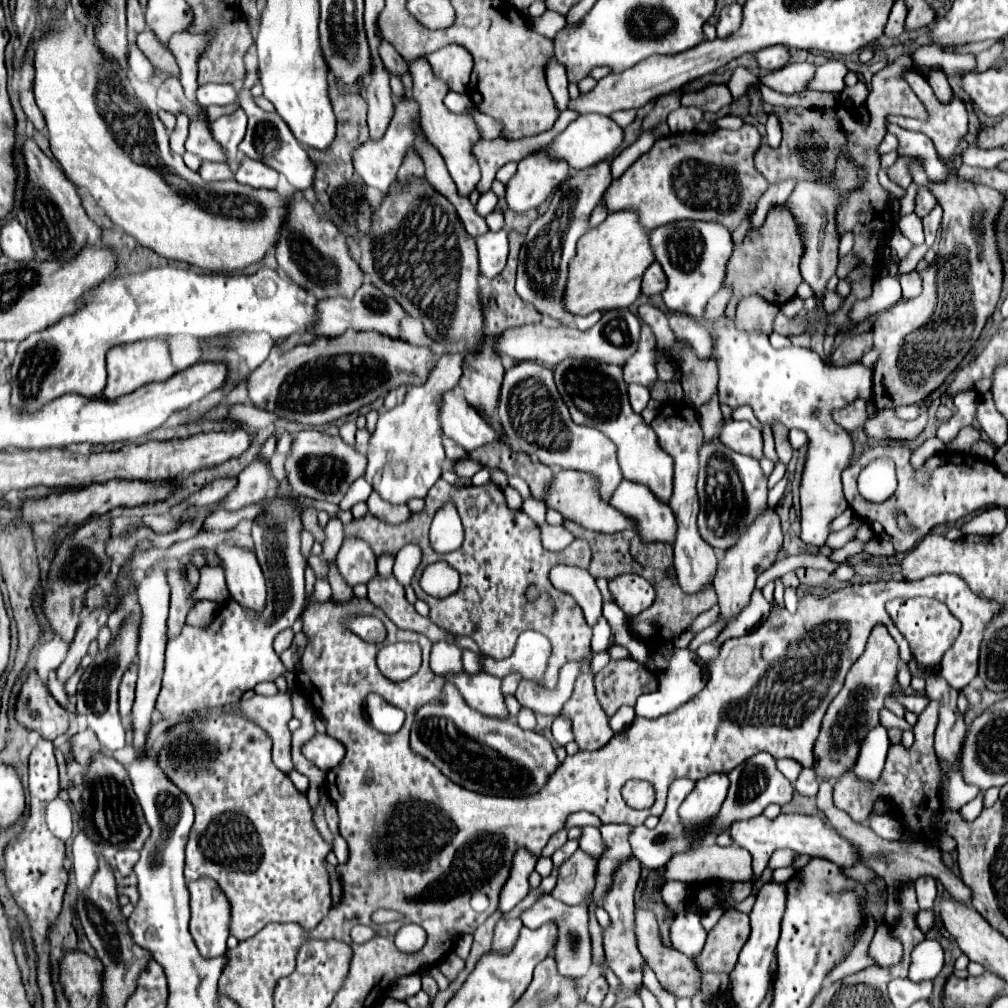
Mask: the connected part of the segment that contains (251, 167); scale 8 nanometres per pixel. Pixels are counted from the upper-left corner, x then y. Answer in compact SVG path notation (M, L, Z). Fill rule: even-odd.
M246 156L240 160L240 166L238 166L234 178L240 184L248 184L252 188L270 188L270 190L274 190L276 184L278 184L278 172L276 170L268 168L266 164L258 162L258 160L246 158Z

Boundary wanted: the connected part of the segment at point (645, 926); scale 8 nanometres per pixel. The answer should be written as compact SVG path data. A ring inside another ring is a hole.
M640 908L636 910L636 920L634 920L634 934L636 934L636 942L638 942L638 950L644 956L644 960L650 964L650 968L656 972L660 984L674 994L676 998L690 998L694 996L694 992L700 988L700 974L696 972L696 968L692 966L692 962L684 956L684 954L676 954L676 950L666 948L660 940L658 934L658 922L652 910L648 908Z

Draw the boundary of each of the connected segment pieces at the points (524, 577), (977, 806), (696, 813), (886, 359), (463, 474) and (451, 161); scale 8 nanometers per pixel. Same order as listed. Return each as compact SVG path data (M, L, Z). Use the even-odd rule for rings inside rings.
M440 478L428 490L428 496L424 500L426 500L424 510L412 514L402 524L388 524L372 514L366 514L364 518L346 524L344 532L360 536L368 544L372 544L376 556L380 556L382 552L396 554L404 546L404 540L418 540L424 558L412 578L412 588L416 596L430 606L430 620L440 628L452 630L458 636L472 638L478 644L478 648L494 660L504 660L512 654L520 632L536 630L544 634L552 644L546 686L554 688L558 680L558 670L566 662L582 660L588 656L592 630L588 628L576 600L572 600L570 594L556 590L548 574L560 562L590 562L592 550L588 542L576 538L566 550L558 554L544 554L544 548L540 544L540 530L536 522L524 510L510 510L504 502L504 494L500 486L496 486L494 482L488 482L484 486L456 488ZM446 502L452 502L462 518L464 542L462 548L454 552L438 554L430 546L428 530L434 512L442 508ZM438 560L446 560L450 566L454 566L460 572L460 588L442 600L428 596L420 588L422 570L426 568L426 564Z
M980 790L980 794L962 808L962 814L966 816L966 820L974 820L982 808L984 808L984 790Z
M714 772L706 778L700 778L694 790L680 806L680 818L684 820L688 832L700 830L698 824L708 822L710 816L716 816L720 804L727 796L730 780L726 772ZM702 788L702 790L698 790Z
M916 68L908 70L904 80L910 84L916 96L922 98L922 104L930 116L928 120L888 116L888 120L904 130L926 134L934 142L948 174L944 182L928 182L926 186L944 210L944 234L934 264L922 270L922 294L912 300L898 300L892 308L880 312L874 322L874 348L880 350L880 360L874 368L874 404L878 412L866 422L864 428L868 436L892 440L914 440L922 432L928 418L926 408L922 408L916 420L904 422L894 416L896 406L926 400L946 380L946 376L956 370L972 344L978 340L988 316L992 316L1002 288L1002 264L994 240L994 218L1004 198L994 188L962 180L954 168L956 150L968 132L966 106L958 96L952 96L952 100L946 104L940 102L928 80ZM980 214L984 232L976 232L972 224L974 216Z
M462 460L462 462L452 462L452 470L460 476L460 478L472 478L472 474L476 472L476 464L472 460Z
M416 58L414 62L410 62L410 72L412 72L412 78L414 78L412 94L414 94L416 102L420 104L422 128L424 128L428 140L432 142L432 146L442 154L442 158L444 158L444 162L448 166L448 172L450 172L454 184L456 184L458 192L462 196L468 196L476 188L476 184L480 180L480 168L478 168L478 164L476 164L476 160L472 156L472 144L480 138L480 134L476 130L476 124L474 124L472 116L468 116L468 114L454 114L454 112L450 112L444 106L442 100L444 100L444 96L446 96L446 92L450 88L448 88L448 84L442 78L438 78L432 72L430 64L424 58Z

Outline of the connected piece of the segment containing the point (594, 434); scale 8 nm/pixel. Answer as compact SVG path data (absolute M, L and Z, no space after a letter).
M520 362L506 370L498 416L514 450L526 452L546 466L592 472L600 482L602 500L608 502L608 496L612 496L612 488L616 488L616 484L622 480L622 472L616 464L616 446L596 428L578 426L570 420L568 408L560 400L560 394L552 380L550 368L538 362Z

